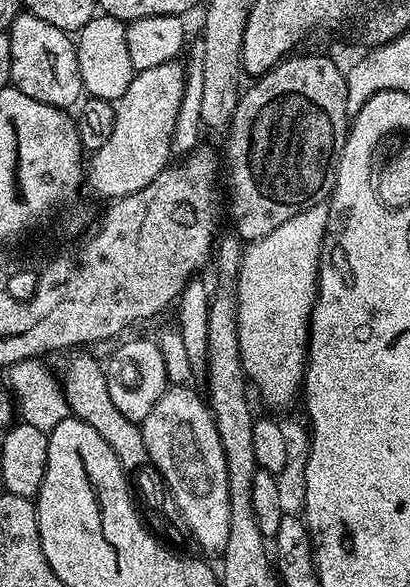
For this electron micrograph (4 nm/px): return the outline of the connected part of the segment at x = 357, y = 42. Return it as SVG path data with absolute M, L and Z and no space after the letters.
M347 17L341 23L320 23L320 25L311 25L311 29L307 29L307 33L303 33L303 37L299 37L299 41L295 41L295 45L291 45L287 49L283 49L280 57L275 57L274 63L267 65L267 69L259 69L259 73L254 71L245 72L247 68L247 57L243 57L243 44L247 41L247 32L243 30L244 38L239 42L239 58L242 64L243 72L239 76L239 92L236 94L237 106L243 102L243 98L251 93L258 85L262 85L271 74L282 69L283 65L288 65L292 61L305 60L321 60L327 61L328 64L335 66L342 77L346 77L350 72L354 72L357 68L356 63L366 61L367 57L371 57L372 53L377 53L380 49L390 48L392 42L390 37L384 41L371 41L371 37L367 37L367 33L363 33L363 29L359 29L359 25L355 25L355 17Z

